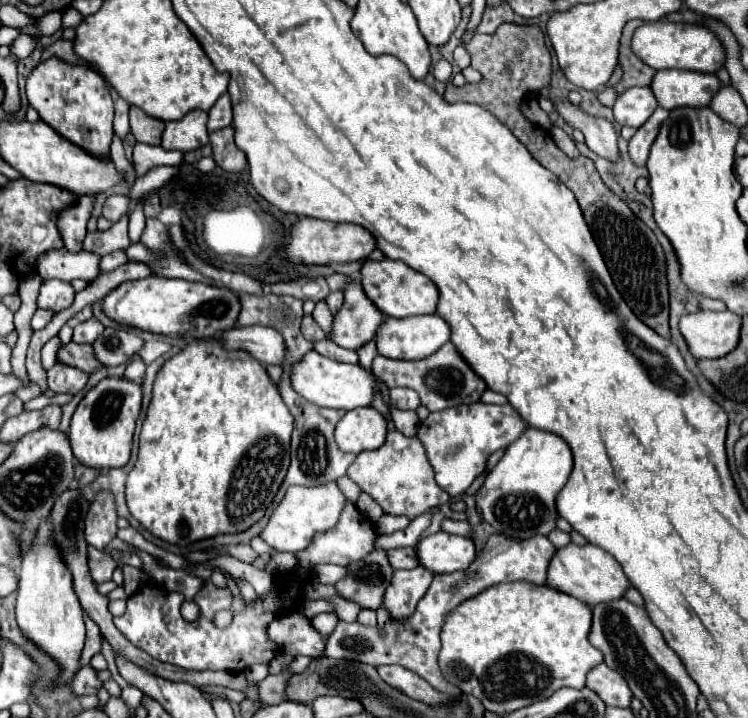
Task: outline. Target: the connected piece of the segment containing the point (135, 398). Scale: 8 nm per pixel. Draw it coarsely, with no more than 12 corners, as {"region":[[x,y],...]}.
{"region":[[112,376],[80,400],[68,430],[84,466],[130,460],[142,386]]}

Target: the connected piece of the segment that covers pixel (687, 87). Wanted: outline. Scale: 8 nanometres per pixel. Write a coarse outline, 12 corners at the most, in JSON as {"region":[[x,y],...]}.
{"region":[[664,69],[650,88],[666,110],[704,108],[716,74]]}

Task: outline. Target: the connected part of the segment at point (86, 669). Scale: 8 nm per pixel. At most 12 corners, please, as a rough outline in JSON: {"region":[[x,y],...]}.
{"region":[[92,666],[76,672],[70,690],[76,696],[96,694],[102,682]]}

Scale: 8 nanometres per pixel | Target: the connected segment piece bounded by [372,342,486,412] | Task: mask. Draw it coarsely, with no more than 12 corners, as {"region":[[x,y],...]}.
{"region":[[452,342],[426,360],[376,356],[390,388],[418,392],[430,412],[474,404],[486,382]]}

